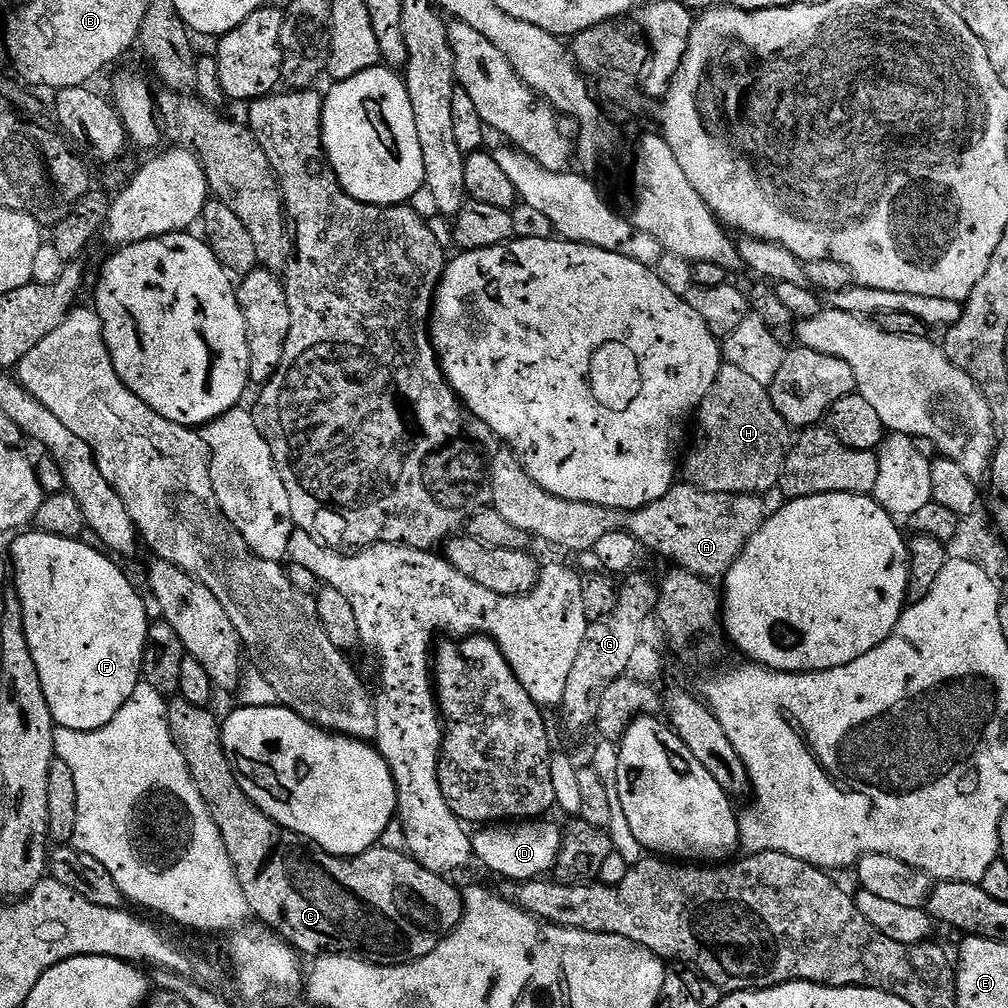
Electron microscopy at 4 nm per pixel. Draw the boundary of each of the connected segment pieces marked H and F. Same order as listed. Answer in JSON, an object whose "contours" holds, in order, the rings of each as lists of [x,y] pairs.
{"contours":[[[[721,363],[718,378],[714,378],[710,394],[706,394],[694,417],[694,432],[695,428],[696,437],[693,440],[691,437],[690,447],[682,460],[682,476],[687,483],[714,494],[747,496],[765,494],[764,492],[779,485],[786,455],[784,439],[787,438],[788,432],[790,433],[790,425],[782,418],[782,414],[778,414],[778,410],[774,410],[772,393],[765,384],[755,378],[749,378],[743,370],[738,370],[738,366]]],[[[83,539],[65,540],[62,546],[56,547],[60,548],[16,548],[10,552],[10,564],[14,569],[14,590],[20,595],[30,654],[34,654],[34,666],[38,666],[38,678],[42,678],[42,694],[46,694],[53,721],[66,730],[93,732],[106,726],[114,718],[114,714],[118,714],[118,710],[126,706],[130,694],[134,694],[134,690],[142,683],[144,647],[150,621],[146,616],[141,593],[136,592],[135,586],[128,581],[127,574],[115,564],[117,561],[111,555],[105,554],[99,547],[85,543]]]]}

